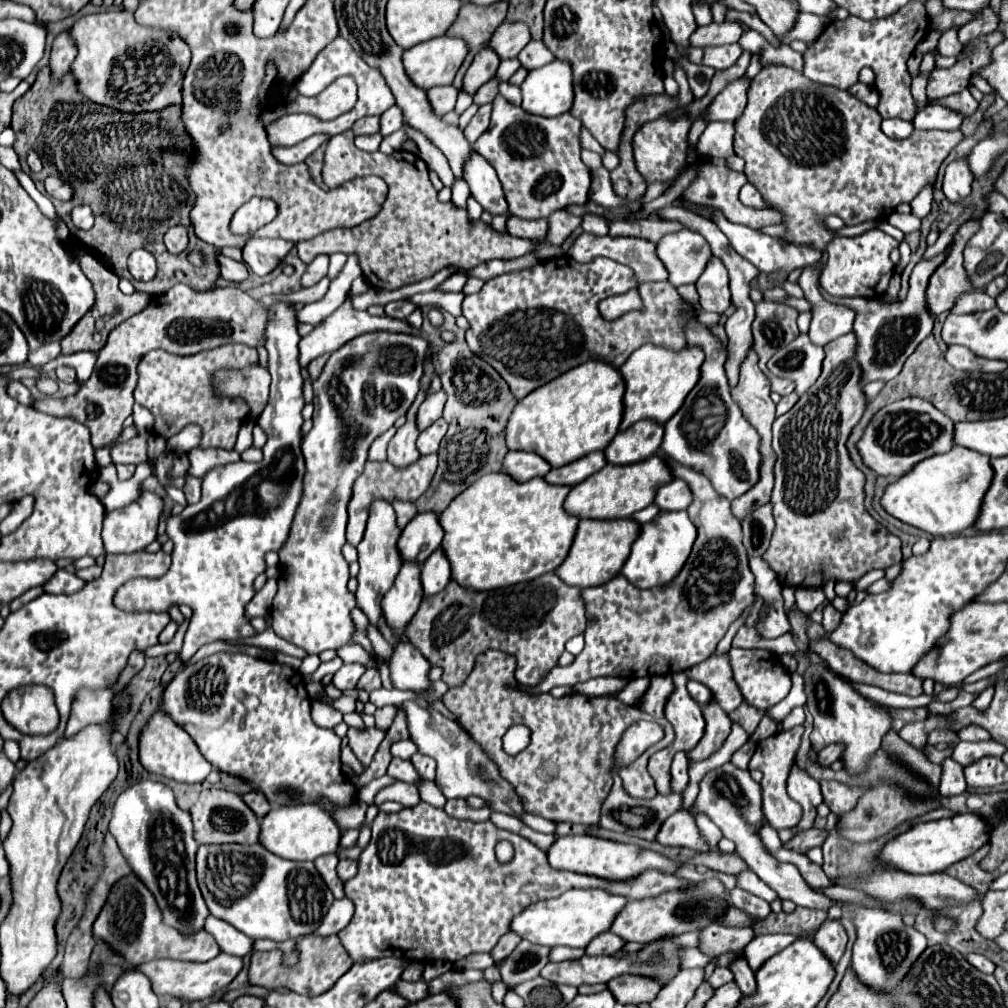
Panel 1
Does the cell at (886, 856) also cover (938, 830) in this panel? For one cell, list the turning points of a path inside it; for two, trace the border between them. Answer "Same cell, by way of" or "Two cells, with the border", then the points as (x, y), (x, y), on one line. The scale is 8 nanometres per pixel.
Same cell, by way of (931, 848)

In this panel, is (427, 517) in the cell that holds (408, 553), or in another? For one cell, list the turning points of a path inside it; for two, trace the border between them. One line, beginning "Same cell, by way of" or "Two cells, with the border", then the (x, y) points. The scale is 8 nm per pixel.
Same cell, by way of (418, 535)

